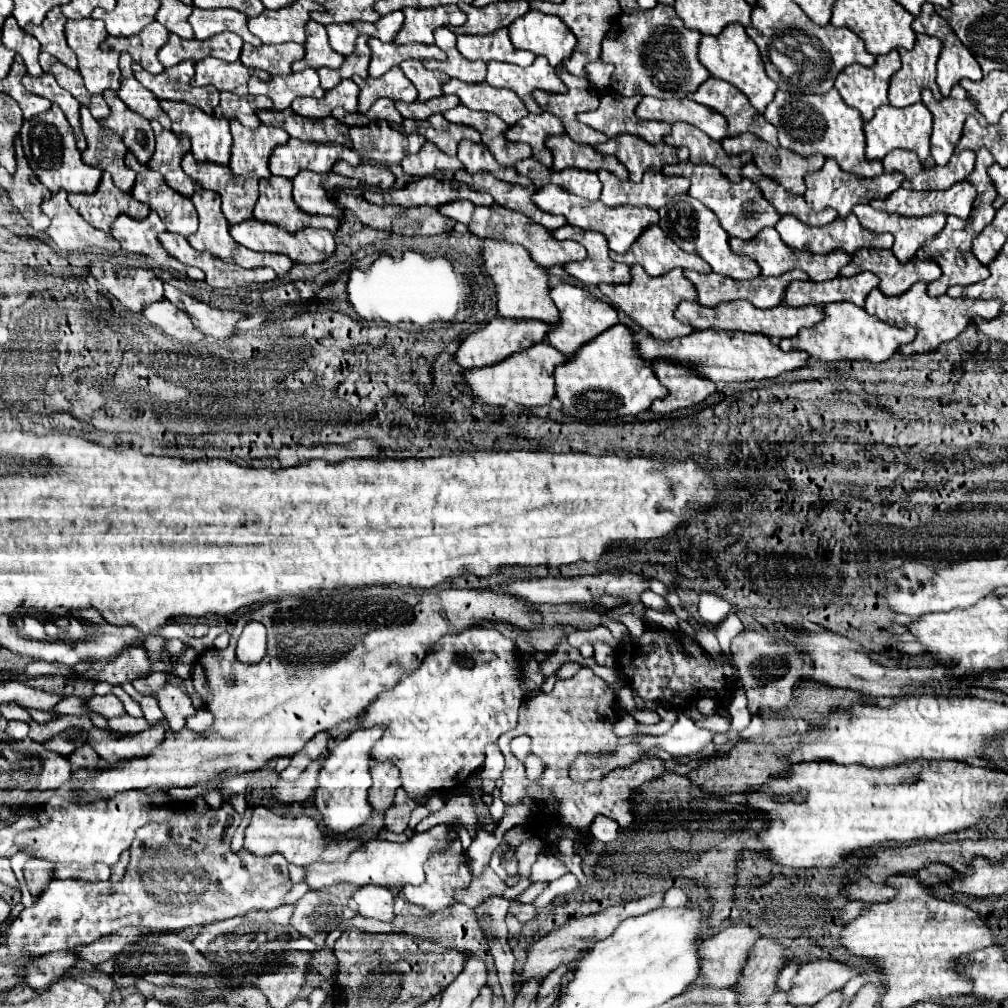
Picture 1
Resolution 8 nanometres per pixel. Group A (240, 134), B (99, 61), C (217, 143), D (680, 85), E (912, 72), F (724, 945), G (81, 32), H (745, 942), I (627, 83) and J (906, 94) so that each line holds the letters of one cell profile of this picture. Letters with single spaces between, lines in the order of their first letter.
A
B G
C
D I
E J
F H

